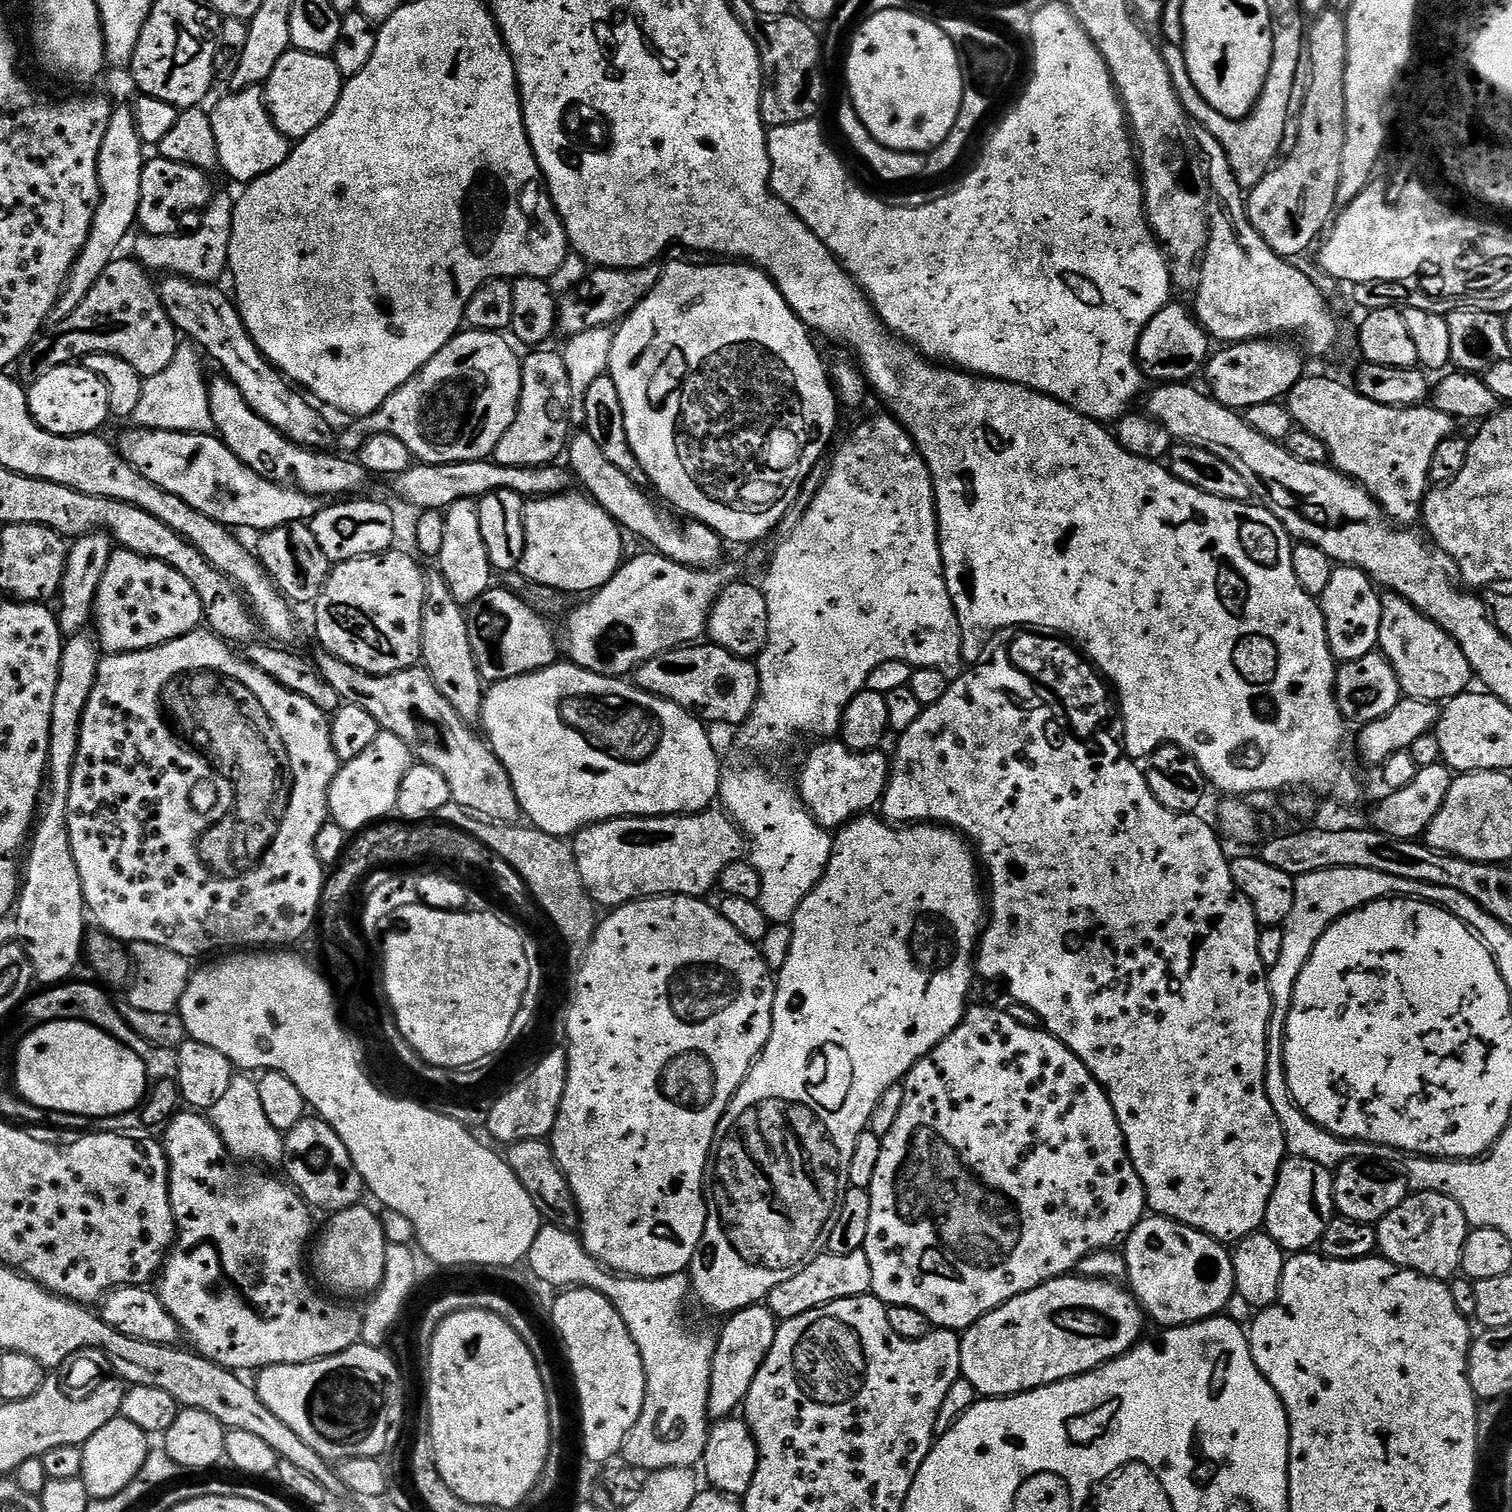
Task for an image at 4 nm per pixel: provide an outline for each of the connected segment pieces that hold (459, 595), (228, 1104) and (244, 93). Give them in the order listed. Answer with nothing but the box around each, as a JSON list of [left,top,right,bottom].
[[438,499,494,606],[210,1075,284,1165],[210,87,290,186]]

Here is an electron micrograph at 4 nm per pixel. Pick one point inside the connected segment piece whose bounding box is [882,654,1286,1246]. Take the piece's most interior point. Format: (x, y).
(1116, 922)

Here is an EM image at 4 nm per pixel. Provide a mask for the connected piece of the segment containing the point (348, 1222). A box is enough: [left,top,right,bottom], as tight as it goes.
[310,1207,389,1297]

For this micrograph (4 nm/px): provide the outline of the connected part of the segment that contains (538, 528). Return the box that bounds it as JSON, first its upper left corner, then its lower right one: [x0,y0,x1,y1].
[519,490,626,594]

